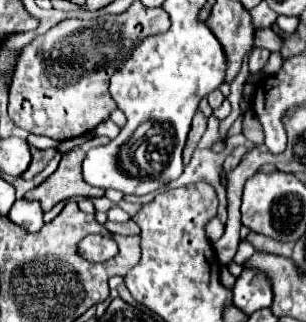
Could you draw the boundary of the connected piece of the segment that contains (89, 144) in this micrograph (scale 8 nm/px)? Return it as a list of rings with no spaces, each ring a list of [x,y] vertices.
[[[92,137],[86,143],[74,147],[70,153],[66,153],[58,165],[58,169],[36,189],[28,191],[24,195],[26,201],[38,201],[42,205],[42,211],[50,211],[56,203],[66,201],[70,197],[102,197],[104,189],[92,187],[84,183],[82,179],[82,159],[84,155],[98,145],[106,145],[108,137]]]

